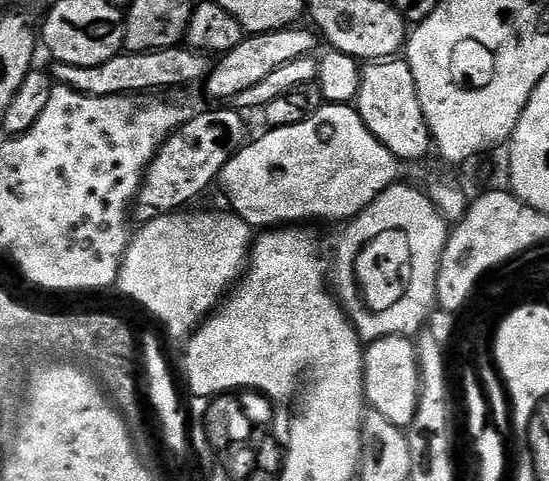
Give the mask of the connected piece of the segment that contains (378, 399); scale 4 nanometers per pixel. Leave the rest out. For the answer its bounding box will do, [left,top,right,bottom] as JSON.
[362,336,418,430]

